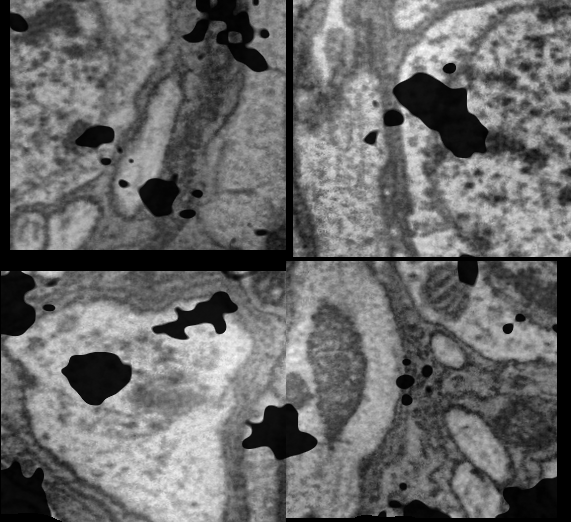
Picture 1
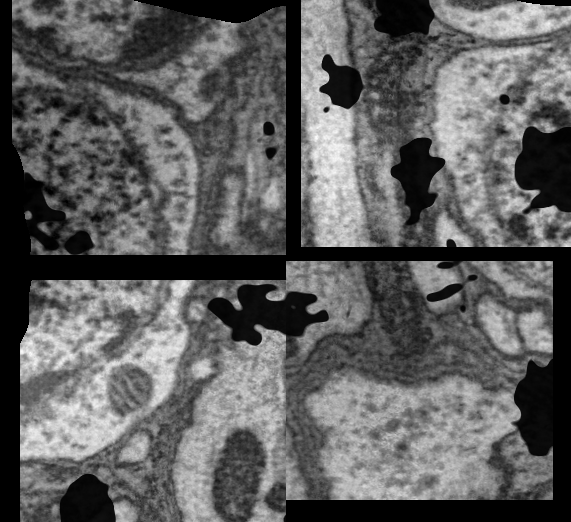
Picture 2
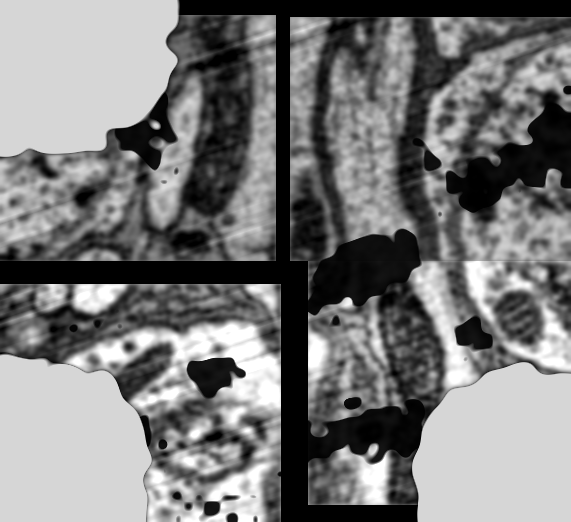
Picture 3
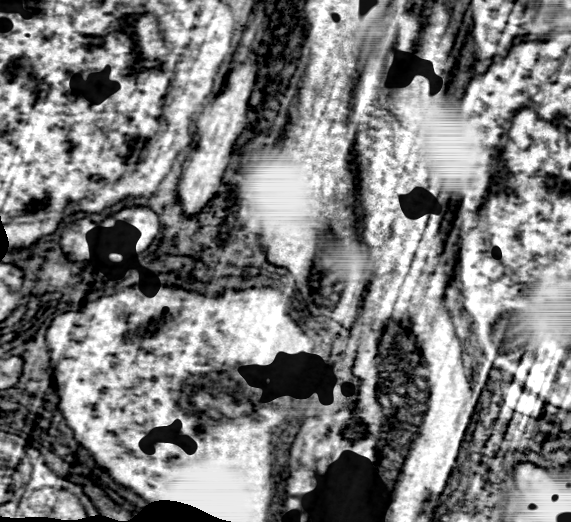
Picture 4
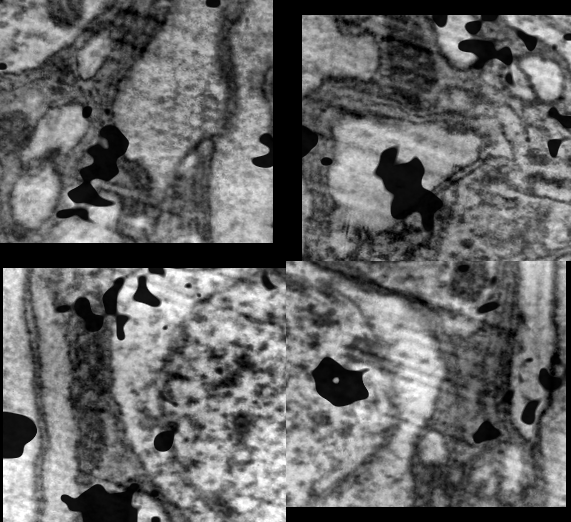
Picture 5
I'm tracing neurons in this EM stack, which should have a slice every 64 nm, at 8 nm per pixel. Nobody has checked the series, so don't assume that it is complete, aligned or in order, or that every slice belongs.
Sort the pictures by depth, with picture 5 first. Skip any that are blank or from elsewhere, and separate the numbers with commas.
5, 2, 1, 4, 3

